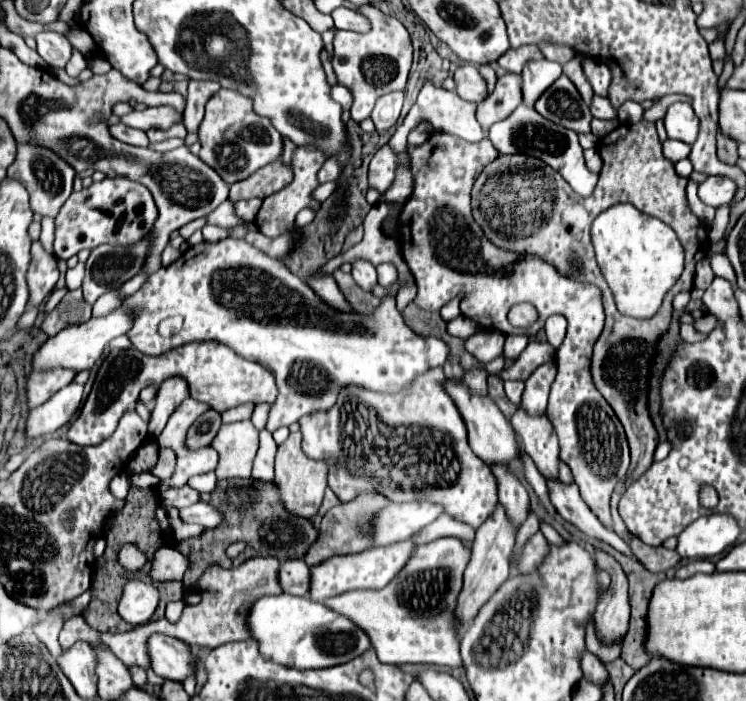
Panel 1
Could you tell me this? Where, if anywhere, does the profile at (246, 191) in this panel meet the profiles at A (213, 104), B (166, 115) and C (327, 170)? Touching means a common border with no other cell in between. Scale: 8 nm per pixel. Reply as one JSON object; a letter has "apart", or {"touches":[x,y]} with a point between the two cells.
{"A":{"touches":[254,171]},"B":"apart","C":"apart"}

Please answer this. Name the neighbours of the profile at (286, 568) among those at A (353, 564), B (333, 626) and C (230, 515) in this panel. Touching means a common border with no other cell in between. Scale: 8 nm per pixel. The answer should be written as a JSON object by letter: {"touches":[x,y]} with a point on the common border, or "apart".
{"A":{"touches":[308,580]},"B":{"touches":[294,595]},"C":{"touches":[291,558]}}

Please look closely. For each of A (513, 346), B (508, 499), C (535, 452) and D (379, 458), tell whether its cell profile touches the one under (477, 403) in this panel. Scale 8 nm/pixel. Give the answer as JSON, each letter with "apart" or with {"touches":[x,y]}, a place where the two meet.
{"A":"apart","B":{"touches":[503,465]},"C":{"touches":[516,434]},"D":{"touches":[464,424]}}

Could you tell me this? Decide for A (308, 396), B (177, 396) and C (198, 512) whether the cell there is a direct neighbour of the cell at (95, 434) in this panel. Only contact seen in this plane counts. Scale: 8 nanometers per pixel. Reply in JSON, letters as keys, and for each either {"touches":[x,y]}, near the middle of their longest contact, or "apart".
{"A":{"touches":[226,346]},"B":{"touches":[178,377]},"C":"apart"}

